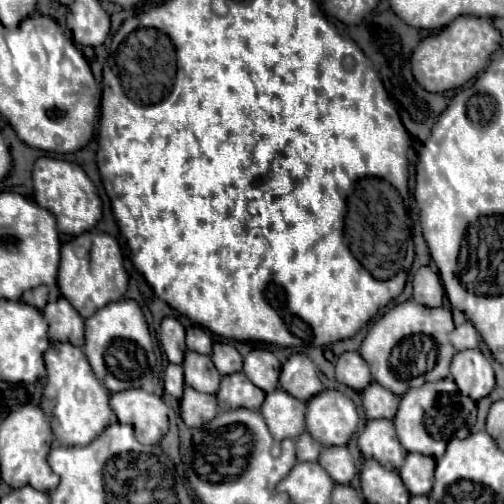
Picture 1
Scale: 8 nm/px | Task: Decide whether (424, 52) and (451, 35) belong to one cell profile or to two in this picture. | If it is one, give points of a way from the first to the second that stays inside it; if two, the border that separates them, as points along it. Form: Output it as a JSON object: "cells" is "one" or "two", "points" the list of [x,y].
{"cells":"one","points":[[435,40]]}

